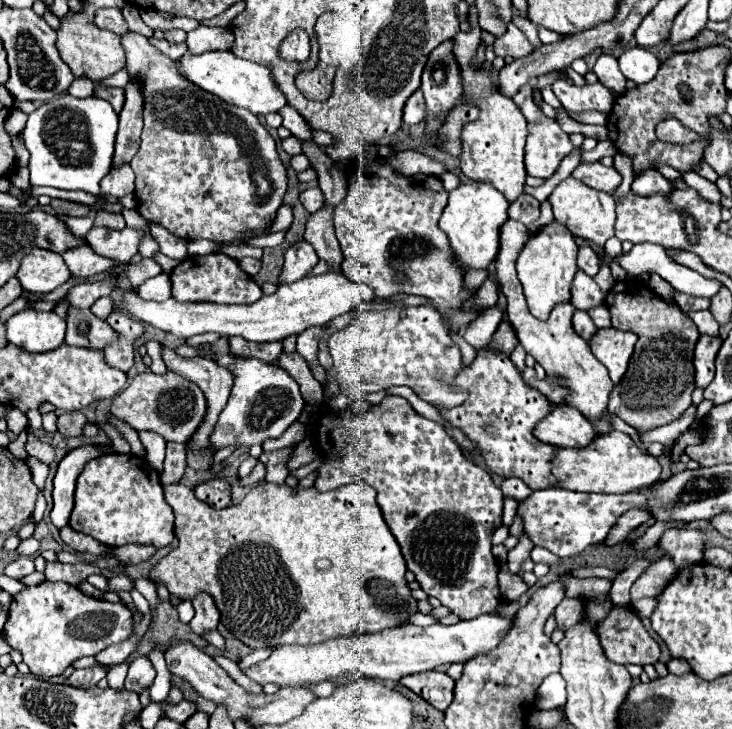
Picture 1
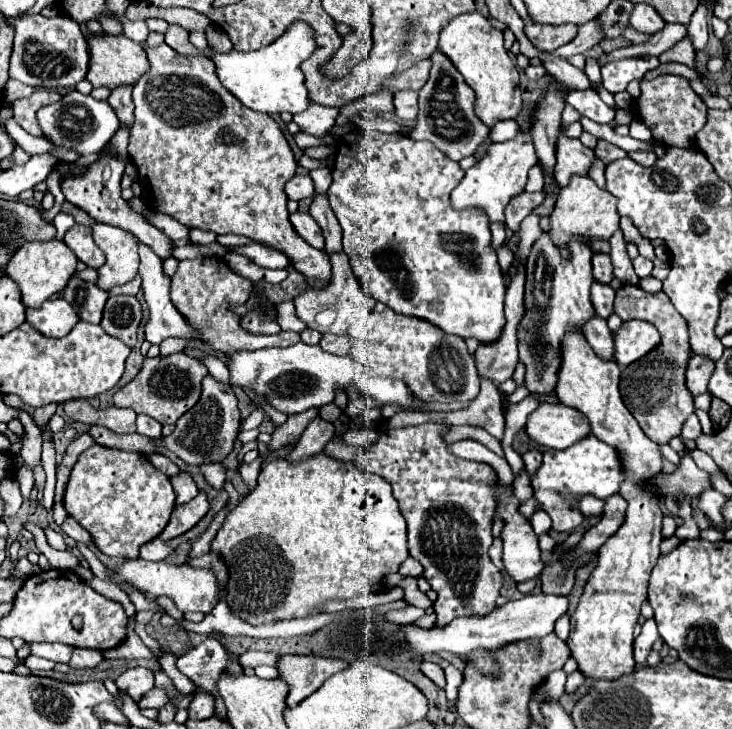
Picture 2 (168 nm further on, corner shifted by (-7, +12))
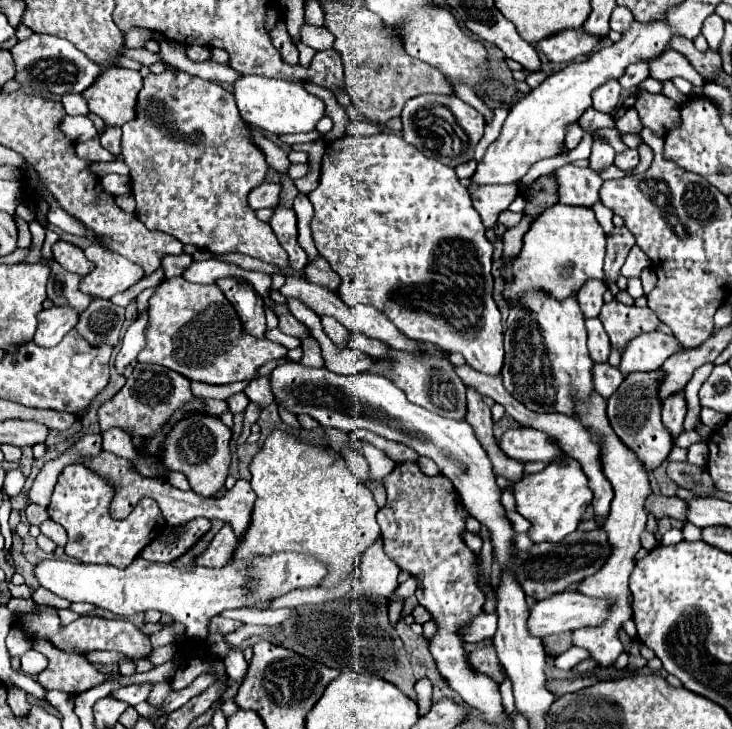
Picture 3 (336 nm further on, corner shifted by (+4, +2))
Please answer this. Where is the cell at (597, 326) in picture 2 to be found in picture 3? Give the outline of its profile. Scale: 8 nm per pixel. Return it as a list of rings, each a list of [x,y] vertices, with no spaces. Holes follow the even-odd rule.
[[[594,364],[594,386],[596,392],[606,400],[610,394],[614,394],[614,390],[622,384],[624,376],[620,374],[620,370],[612,368],[610,364]]]

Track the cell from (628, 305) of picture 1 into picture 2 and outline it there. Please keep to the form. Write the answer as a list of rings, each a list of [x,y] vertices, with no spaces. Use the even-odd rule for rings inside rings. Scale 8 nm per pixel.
[[[623,284],[617,290],[615,296],[615,312],[623,322],[627,320],[647,320],[653,324],[659,334],[661,342],[655,350],[651,350],[647,356],[639,358],[637,362],[629,364],[621,372],[621,396],[627,406],[627,410],[635,416],[641,430],[657,444],[667,444],[671,438],[681,434],[683,422],[693,414],[693,396],[687,392],[685,384],[685,372],[691,358],[691,346],[689,346],[689,332],[687,322],[683,316],[675,310],[669,296],[665,292],[645,292],[639,286]]]

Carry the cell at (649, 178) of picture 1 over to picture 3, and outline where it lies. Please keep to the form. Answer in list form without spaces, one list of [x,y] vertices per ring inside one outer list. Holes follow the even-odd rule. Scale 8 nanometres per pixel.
[[[624,150],[622,154],[616,154],[616,166],[620,168],[620,170],[632,170],[632,168],[636,168],[638,166],[638,158],[640,158],[640,154],[638,154],[638,150]]]

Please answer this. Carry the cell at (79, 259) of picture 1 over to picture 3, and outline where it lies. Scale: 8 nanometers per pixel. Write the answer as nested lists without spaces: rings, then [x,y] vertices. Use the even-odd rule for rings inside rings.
[[[58,240],[52,246],[52,256],[68,272],[74,272],[74,274],[80,274],[80,276],[86,276],[94,268],[94,264],[84,256],[84,252],[80,248],[76,248],[74,244],[68,244],[64,240]]]

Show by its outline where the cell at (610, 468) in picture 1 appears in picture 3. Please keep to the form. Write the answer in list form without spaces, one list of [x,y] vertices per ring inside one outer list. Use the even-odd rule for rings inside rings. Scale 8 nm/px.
[[[566,458],[564,464],[552,462],[546,466],[546,470],[542,470],[540,474],[530,474],[526,478],[522,478],[520,482],[514,484],[514,498],[516,498],[516,510],[532,524],[528,530],[528,536],[532,542],[560,542],[564,536],[568,536],[570,532],[574,532],[582,520],[582,514],[586,512],[586,508],[592,502],[592,490],[588,488],[588,478],[582,472],[580,464],[574,458]]]

